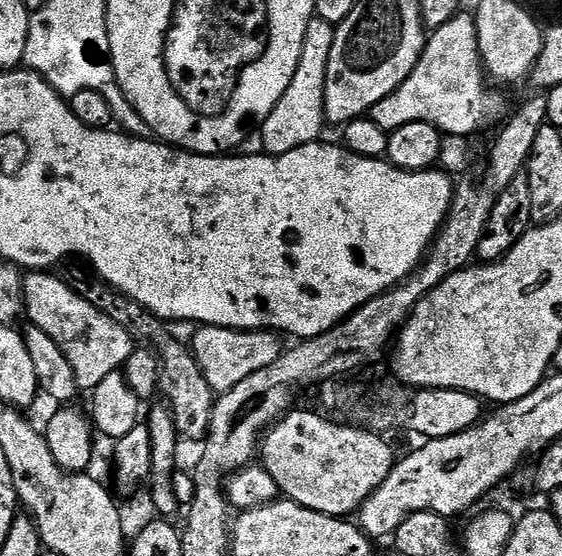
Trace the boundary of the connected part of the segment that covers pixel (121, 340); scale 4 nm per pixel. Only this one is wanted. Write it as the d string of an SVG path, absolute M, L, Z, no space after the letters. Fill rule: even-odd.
M32 271L23 278L24 311L27 320L38 326L66 355L74 371L74 379L81 390L91 391L106 379L106 375L119 373L134 351L134 342L125 329L118 327L110 315L102 315L94 303L86 303L68 286L63 276L52 271Z

